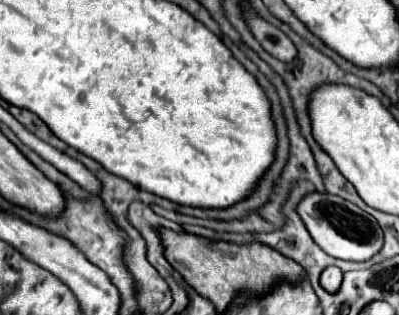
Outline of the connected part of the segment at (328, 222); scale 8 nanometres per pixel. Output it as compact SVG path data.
M321 192L309 194L297 206L297 212L299 212L301 220L305 222L313 240L321 246L323 252L327 252L333 258L365 262L365 260L373 258L383 248L383 230L375 222L375 218L371 218L371 214L367 214L365 210L355 206L353 202L347 202L339 196L321 194Z

